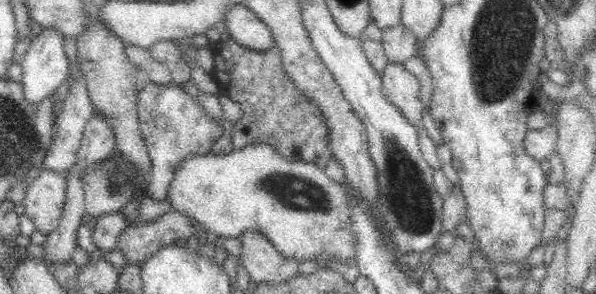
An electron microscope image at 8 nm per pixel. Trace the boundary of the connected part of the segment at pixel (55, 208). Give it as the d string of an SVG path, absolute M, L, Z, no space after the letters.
M41 168L22 204L36 231L47 235L59 226L65 201L66 175Z

